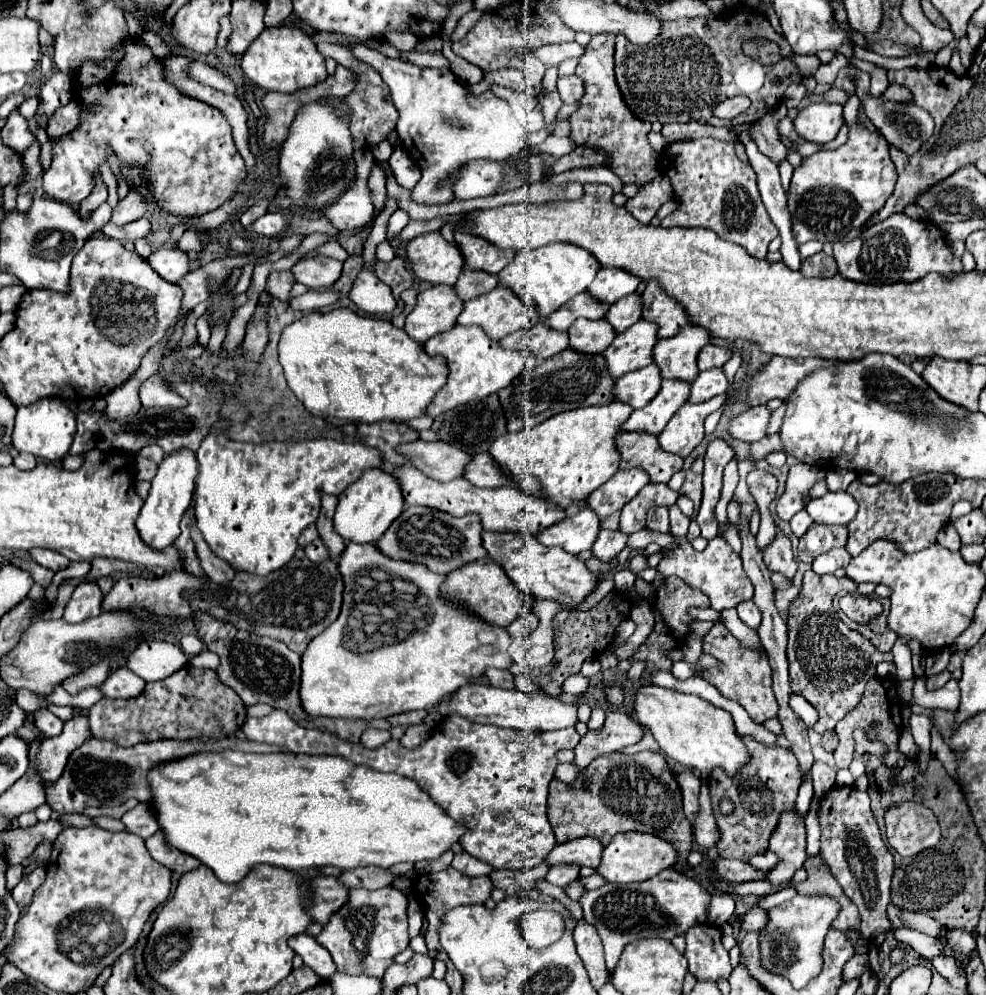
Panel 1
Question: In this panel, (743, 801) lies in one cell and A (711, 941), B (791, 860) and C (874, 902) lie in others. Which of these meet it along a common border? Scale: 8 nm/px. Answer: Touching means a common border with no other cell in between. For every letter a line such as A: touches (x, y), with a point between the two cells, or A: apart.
A: apart
B: touches (777, 824)
C: apart

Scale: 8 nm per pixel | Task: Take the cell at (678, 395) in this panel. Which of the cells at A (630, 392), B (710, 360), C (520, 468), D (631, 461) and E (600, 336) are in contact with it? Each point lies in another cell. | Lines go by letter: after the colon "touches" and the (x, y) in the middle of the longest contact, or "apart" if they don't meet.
A: touches (651, 399)
B: apart
C: touches (624, 420)
D: touches (638, 432)
E: apart

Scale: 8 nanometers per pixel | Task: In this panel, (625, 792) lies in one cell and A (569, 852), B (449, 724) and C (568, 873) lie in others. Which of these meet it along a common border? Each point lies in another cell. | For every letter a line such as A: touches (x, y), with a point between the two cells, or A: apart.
A: touches (583, 837)
B: touches (547, 815)
C: apart

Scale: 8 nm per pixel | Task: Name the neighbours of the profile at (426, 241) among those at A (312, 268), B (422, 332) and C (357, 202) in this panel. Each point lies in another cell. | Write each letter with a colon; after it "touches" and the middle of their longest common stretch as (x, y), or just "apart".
A: apart
B: touches (443, 284)
C: apart

